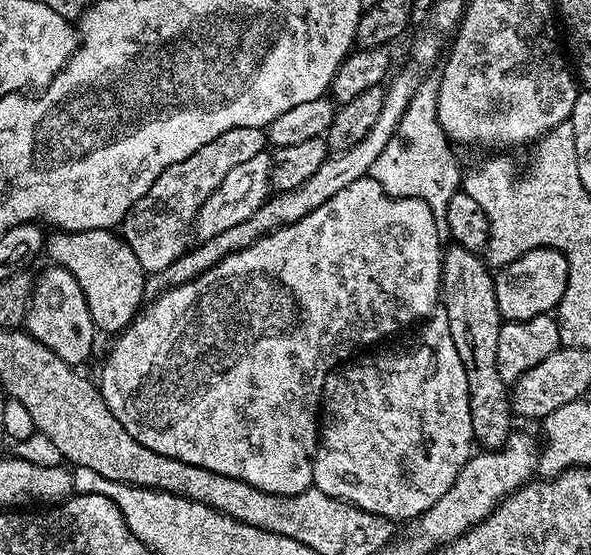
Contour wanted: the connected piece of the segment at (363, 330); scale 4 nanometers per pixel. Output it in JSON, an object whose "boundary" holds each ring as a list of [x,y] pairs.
{"boundary":[[[369,175],[356,179],[356,183],[351,183],[349,187],[344,187],[344,191],[332,195],[328,203],[316,207],[312,215],[304,215],[304,219],[264,235],[259,241],[228,255],[196,279],[153,298],[149,302],[150,306],[147,304],[117,338],[119,341],[115,343],[114,350],[102,369],[102,398],[108,403],[112,415],[120,419],[120,427],[124,427],[124,431],[128,431],[136,443],[148,447],[148,451],[192,463],[208,471],[216,471],[216,475],[240,479],[260,491],[285,497],[303,493],[314,484],[314,451],[318,448],[322,388],[326,377],[359,351],[377,346],[374,345],[377,341],[382,341],[409,325],[417,326],[425,322],[439,304],[444,244],[438,234],[440,228],[426,202],[418,198],[390,197],[380,183]]]}

